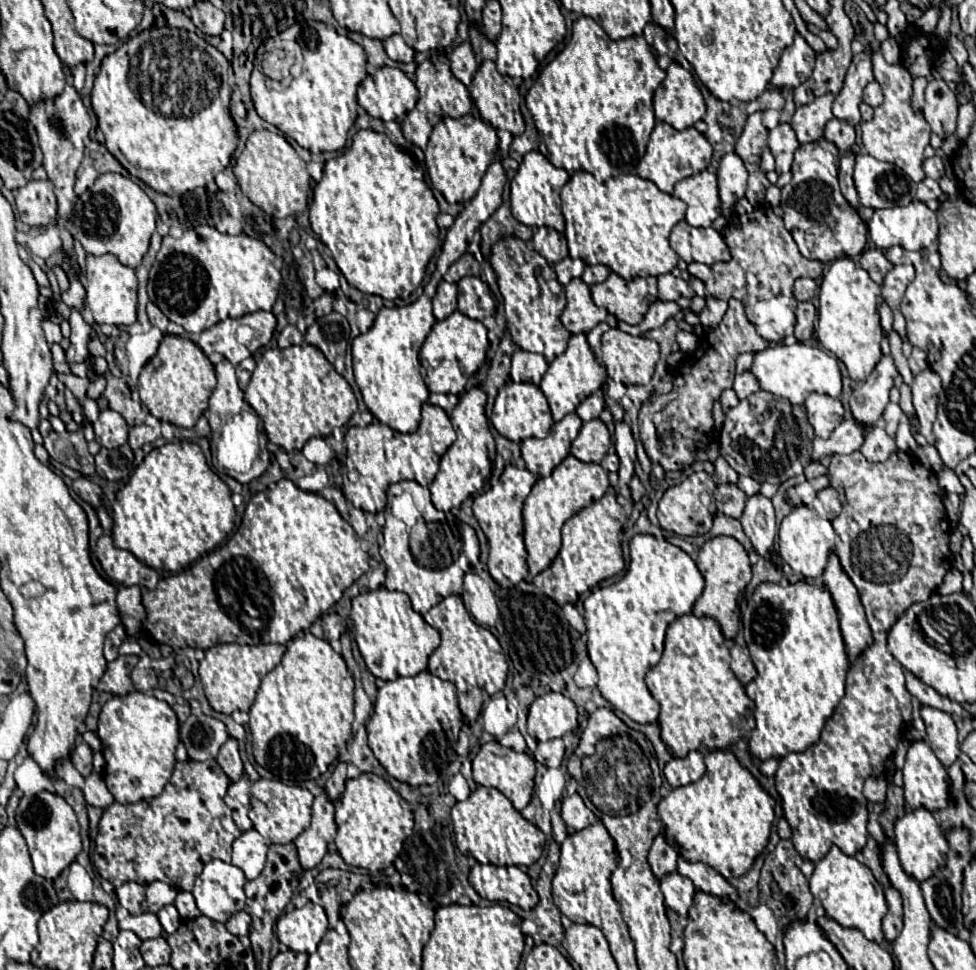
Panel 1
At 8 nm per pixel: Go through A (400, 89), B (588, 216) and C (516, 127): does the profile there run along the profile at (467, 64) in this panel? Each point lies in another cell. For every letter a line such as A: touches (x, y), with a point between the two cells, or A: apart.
A: apart
B: apart
C: touches (474, 72)

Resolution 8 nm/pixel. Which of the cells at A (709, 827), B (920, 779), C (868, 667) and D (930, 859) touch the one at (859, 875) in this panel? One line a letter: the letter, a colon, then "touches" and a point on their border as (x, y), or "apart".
A: apart
B: apart
C: touches (840, 851)
D: apart

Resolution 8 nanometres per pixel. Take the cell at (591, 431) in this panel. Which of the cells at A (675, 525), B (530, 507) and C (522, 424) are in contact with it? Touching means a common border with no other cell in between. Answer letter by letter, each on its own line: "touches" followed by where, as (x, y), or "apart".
A: apart
B: touches (582, 460)
C: apart

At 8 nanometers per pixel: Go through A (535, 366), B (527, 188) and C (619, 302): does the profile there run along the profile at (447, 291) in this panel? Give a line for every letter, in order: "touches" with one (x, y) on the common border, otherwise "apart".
A: apart
B: apart
C: apart

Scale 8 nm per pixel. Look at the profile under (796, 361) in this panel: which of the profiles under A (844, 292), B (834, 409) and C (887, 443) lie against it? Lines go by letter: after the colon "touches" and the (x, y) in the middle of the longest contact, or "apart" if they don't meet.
A: touches (828, 352)
B: touches (820, 393)
C: apart

